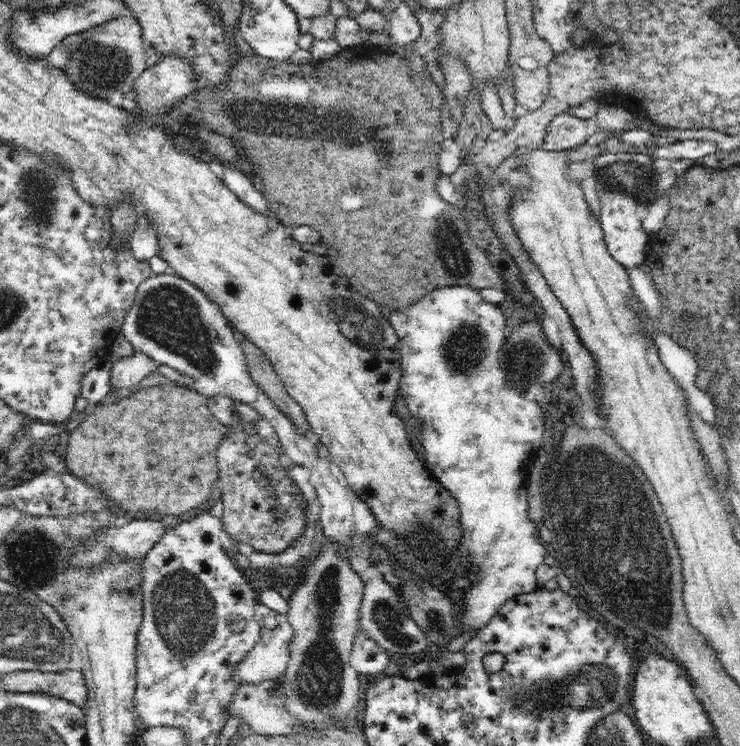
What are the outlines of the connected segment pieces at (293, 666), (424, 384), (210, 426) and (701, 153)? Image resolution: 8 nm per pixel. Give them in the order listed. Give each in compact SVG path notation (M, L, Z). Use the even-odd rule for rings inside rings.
M325 543L316 558L307 565L304 582L288 598L287 617L294 628L294 640L290 641L290 660L280 682L284 687L284 707L303 724L328 723L331 727L334 723L340 723L345 727L350 718L354 717L354 708L360 700L360 679L359 673L351 667L349 658L359 630L358 614L364 587L364 581L351 564L338 557L334 543Z
M458 285L436 288L436 290L425 294L420 302L412 304L406 310L392 311L388 319L398 335L398 346L401 354L402 375L399 383L399 393L404 398L406 405L408 405L408 409L410 409L410 416L414 416L421 423L424 454L426 456L425 466L430 471L430 474L440 482L440 485L443 485L458 502L459 522L462 522L462 528L464 528L462 542L466 544L466 548L470 552L470 568L466 566L466 576L464 576L464 580L470 583L470 586L467 586L467 584L462 586L466 606L461 624L465 631L470 631L472 638L476 638L478 630L487 625L489 620L492 620L496 611L506 600L511 599L514 595L534 592L540 588L535 572L544 562L544 556L546 556L547 551L542 546L538 524L529 518L529 503L527 502L526 494L528 492L528 484L526 484L527 473L522 468L524 468L528 458L530 458L528 454L534 454L534 450L538 450L542 446L542 436L545 432L544 413L542 413L540 405L532 402L526 396L526 392L518 392L514 388L506 388L506 374L500 368L498 354L503 348L504 340L506 340L504 332L508 327L506 326L502 310L498 305L484 300L481 291L472 287L466 288L466 286L462 288L462 286Z
M160 384L159 386L150 386L144 390L133 392L130 396L122 398L115 405L102 405L102 411L98 416L91 415L89 419L85 419L71 433L64 455L64 461L72 474L83 478L87 484L97 486L103 492L105 497L117 504L123 512L131 516L135 512L158 512L162 515L180 516L191 508L196 508L198 505L208 505L210 497L213 494L213 489L216 488L217 480L219 480L218 465L217 465L217 448L222 438L228 435L229 426L224 426L212 415L206 403L208 398L198 393L196 389L191 387L176 386L176 384Z
M679 140L670 141L668 144L660 145L654 152L654 159L692 159L699 163L703 157L720 153L716 143L711 141Z

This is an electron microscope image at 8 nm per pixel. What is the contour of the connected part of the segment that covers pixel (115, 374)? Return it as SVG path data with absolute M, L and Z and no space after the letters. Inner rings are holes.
M135 351L132 355L113 361L110 372L110 385L112 390L134 389L151 372L156 372L159 364L152 361L142 351Z

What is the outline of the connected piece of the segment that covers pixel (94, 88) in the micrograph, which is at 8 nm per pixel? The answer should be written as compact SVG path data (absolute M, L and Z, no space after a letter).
M131 14L97 25L92 31L70 34L62 42L71 56L64 70L66 77L84 91L84 95L106 100L114 90L128 95L133 82L147 69L142 47L142 29Z

